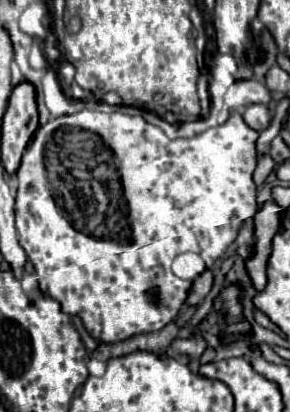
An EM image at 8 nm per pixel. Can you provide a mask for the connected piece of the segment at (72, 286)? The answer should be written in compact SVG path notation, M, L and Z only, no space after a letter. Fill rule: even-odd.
M126 107L131 109L131 113L141 115L145 121L142 117L132 117L126 113L98 113L98 111L90 111L90 109L82 109L72 115L62 115L62 117L58 117L58 123L54 123L54 119L50 119L46 125L42 125L36 131L36 137L24 151L22 163L16 173L20 177L20 185L18 185L18 193L16 193L18 239L20 239L20 245L24 247L28 259L34 265L34 271L38 277L38 287L44 295L56 299L64 313L80 317L86 331L100 343L116 343L116 341L124 341L124 339L140 335L140 333L152 333L152 331L166 327L170 321L174 321L174 317L178 315L178 311L182 309L182 305L188 297L188 287L190 287L190 283L178 279L172 273L170 265L172 265L174 257L180 253L188 253L188 251L198 253L204 259L206 267L210 269L214 265L214 261L218 257L222 257L222 253L228 249L228 245L236 239L240 225L246 219L254 217L254 213L256 213L256 185L252 181L252 171L256 169L256 147L254 145L256 145L258 133L242 121L240 111L232 111L228 121L218 127L212 127L200 135L194 135L192 139L182 139L187 138L187 124L170 124L145 108ZM28 185L32 185L34 191L28 191ZM122 187L126 187L126 199L124 199ZM126 203L130 203L130 227L126 223L126 213L128 213Z

